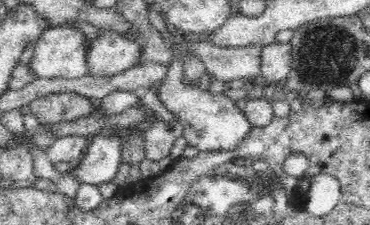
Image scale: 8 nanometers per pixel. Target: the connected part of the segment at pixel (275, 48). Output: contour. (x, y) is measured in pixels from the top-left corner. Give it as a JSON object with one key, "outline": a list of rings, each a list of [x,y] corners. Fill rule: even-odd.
{"outline":[[[275,41],[261,50],[261,74],[268,84],[281,84],[290,74],[292,49],[289,42]]]}

